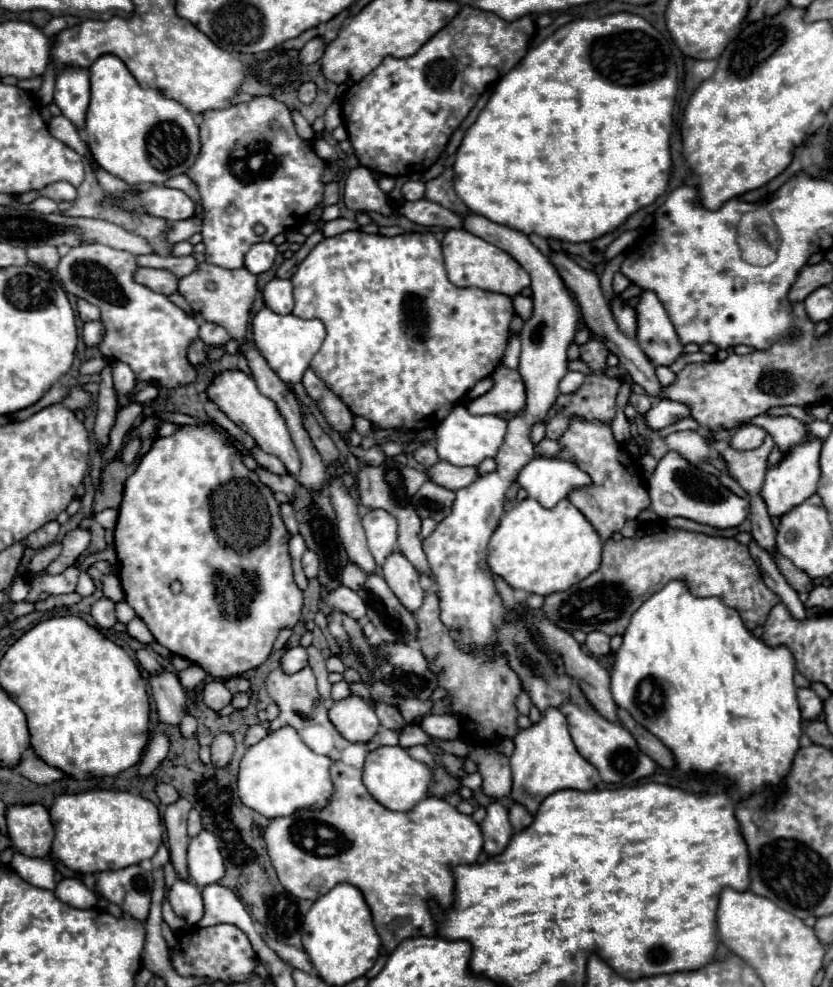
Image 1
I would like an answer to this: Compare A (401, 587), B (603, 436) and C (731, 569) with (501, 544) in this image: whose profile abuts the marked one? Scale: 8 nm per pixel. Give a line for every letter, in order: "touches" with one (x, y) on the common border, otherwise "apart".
A: apart
B: touches (586, 519)
C: touches (585, 577)

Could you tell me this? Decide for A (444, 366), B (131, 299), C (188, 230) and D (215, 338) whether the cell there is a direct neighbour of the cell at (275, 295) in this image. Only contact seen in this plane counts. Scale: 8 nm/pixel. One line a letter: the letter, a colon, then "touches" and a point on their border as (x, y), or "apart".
A: touches (292, 295)
B: apart
C: apart
D: apart

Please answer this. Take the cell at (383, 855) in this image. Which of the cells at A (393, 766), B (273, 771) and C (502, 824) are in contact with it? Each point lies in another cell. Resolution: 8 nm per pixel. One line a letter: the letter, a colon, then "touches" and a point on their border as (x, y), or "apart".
A: touches (381, 803)
B: touches (330, 794)
C: touches (482, 835)

